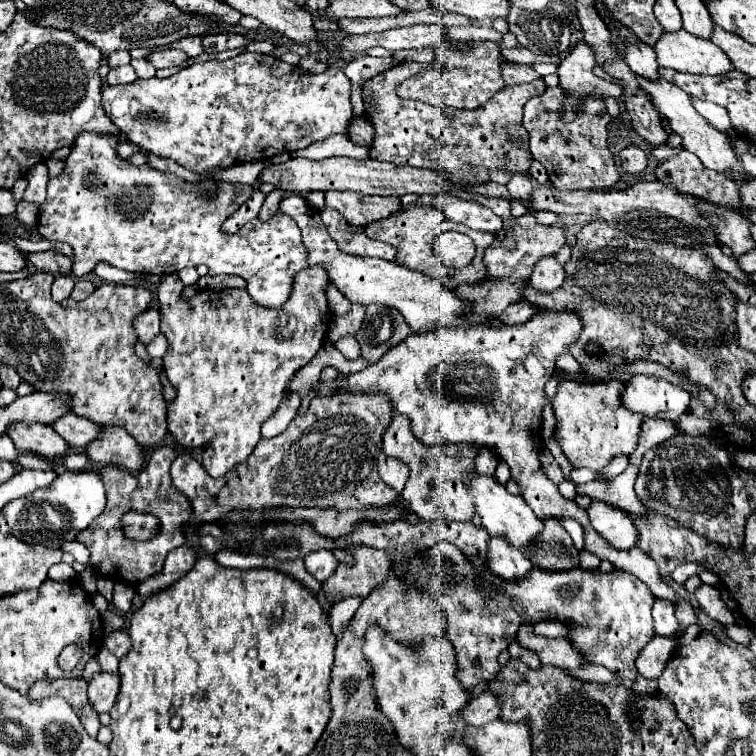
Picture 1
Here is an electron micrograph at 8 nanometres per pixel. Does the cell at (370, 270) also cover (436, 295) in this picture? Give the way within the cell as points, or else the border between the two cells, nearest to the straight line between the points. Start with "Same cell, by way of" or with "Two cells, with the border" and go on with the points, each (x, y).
Same cell, by way of (403, 286)

